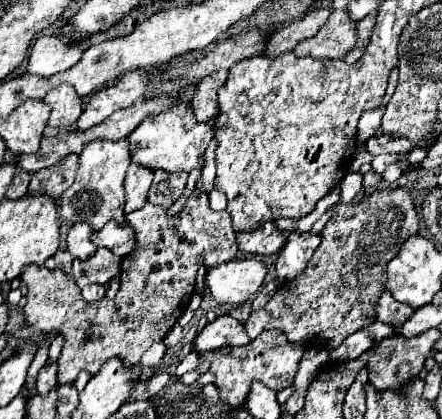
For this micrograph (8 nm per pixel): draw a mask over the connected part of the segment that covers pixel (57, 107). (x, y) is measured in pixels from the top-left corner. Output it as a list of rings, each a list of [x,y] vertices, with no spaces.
[[[70,85],[54,87],[46,93],[44,101],[52,107],[52,115],[48,125],[50,127],[70,127],[82,113],[82,99]]]

